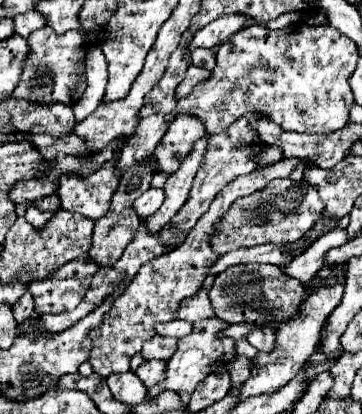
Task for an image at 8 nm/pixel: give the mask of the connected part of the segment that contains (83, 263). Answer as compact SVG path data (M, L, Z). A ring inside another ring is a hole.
M82 255L60 265L48 279L32 281L28 291L34 295L36 313L72 311L82 301L82 293L90 287L96 269L98 265Z

